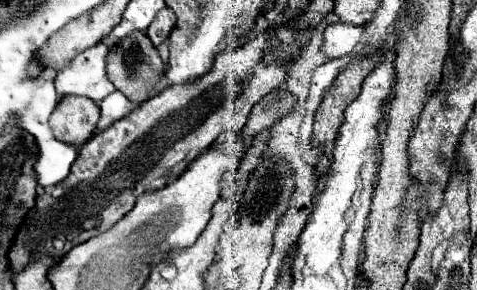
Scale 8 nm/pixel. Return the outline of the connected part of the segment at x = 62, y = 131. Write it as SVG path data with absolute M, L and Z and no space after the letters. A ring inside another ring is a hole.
M69 95L69 99L61 99L49 119L53 135L65 143L85 143L91 137L97 121L99 121L99 107L91 99L81 99L75 95Z

